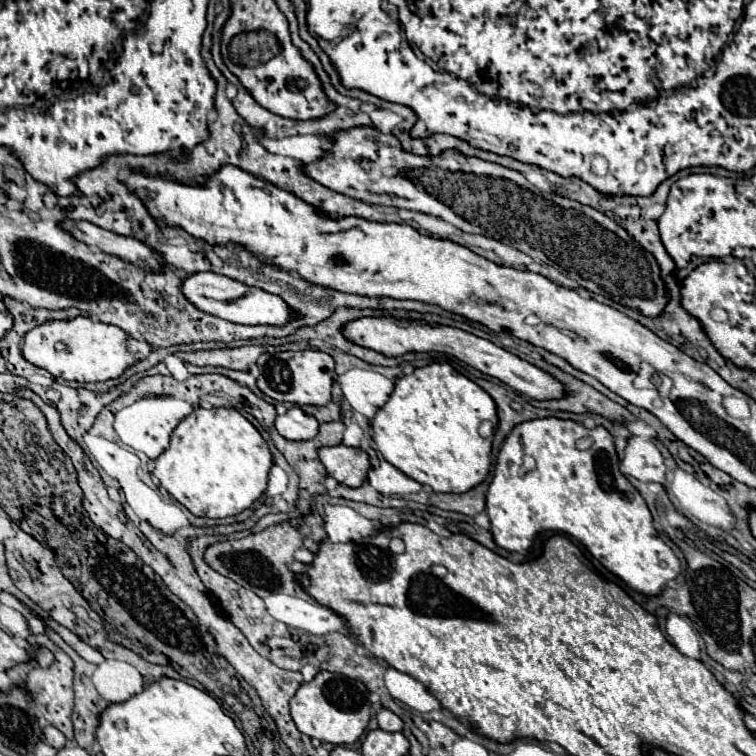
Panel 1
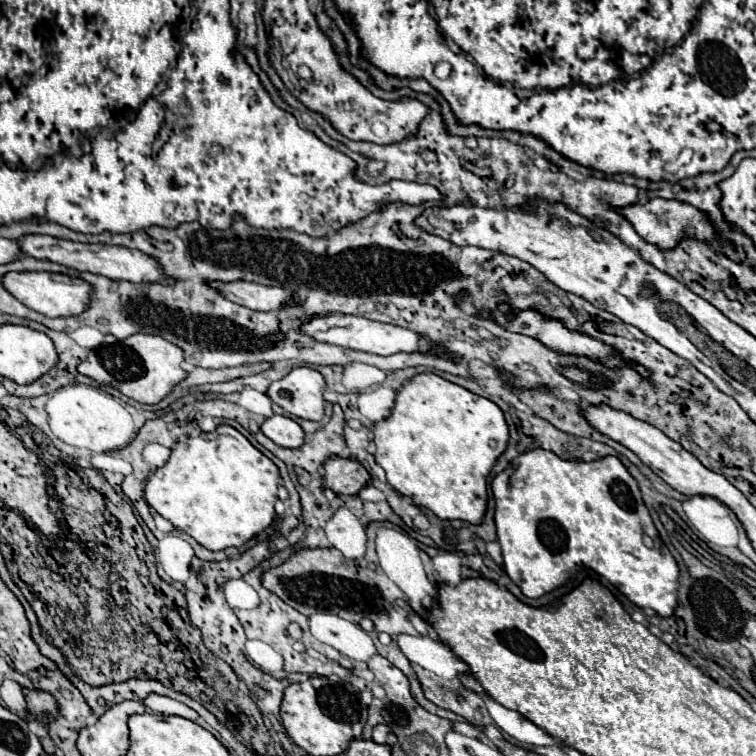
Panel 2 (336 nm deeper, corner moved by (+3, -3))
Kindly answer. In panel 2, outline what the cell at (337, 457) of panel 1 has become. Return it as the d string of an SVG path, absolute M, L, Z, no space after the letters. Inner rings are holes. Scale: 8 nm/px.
M332 456L324 462L324 470L324 486L342 496L358 494L360 488L364 488L370 482L368 470L352 458Z

